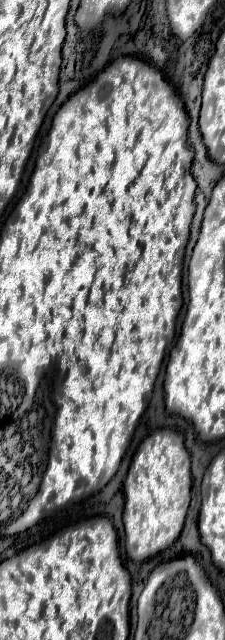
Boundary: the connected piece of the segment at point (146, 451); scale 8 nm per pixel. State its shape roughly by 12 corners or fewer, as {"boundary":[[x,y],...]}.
{"boundary":[[149,434],[123,490],[127,556],[143,562],[183,530],[185,438]]}

